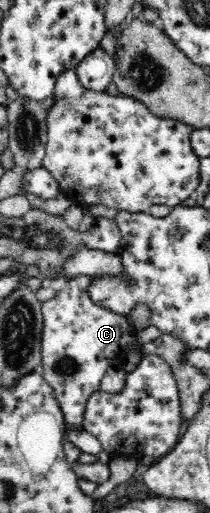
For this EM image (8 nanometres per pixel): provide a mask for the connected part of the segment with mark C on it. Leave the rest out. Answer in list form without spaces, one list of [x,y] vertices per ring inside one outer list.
[[[79,275],[58,286],[55,297],[42,303],[44,327],[40,372],[54,389],[56,400],[64,413],[66,430],[84,428],[83,413],[87,399],[91,393],[99,391],[105,371],[111,365],[118,364],[126,352],[142,352],[142,347],[137,346],[137,331],[128,319],[89,298],[92,285],[102,277]]]

